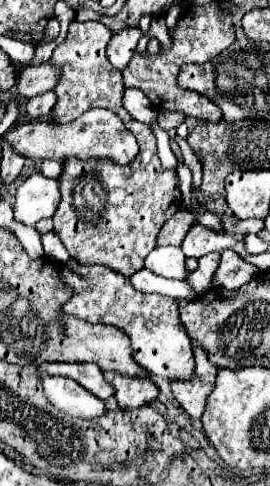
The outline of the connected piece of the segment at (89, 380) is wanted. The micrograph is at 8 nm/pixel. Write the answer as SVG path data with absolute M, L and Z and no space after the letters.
M45 362L37 368L37 374L39 372L45 372L49 376L69 376L73 378L75 382L79 382L85 390L89 390L91 394L107 400L111 394L113 394L113 388L105 382L103 378L103 372L97 364L57 364L57 362Z

